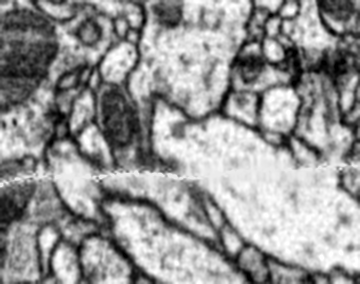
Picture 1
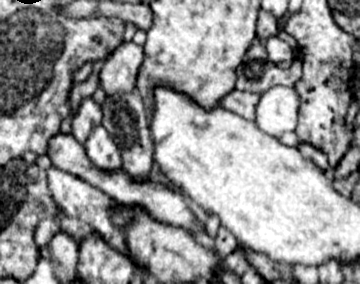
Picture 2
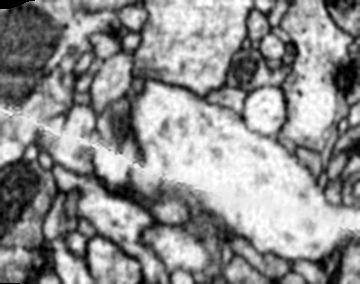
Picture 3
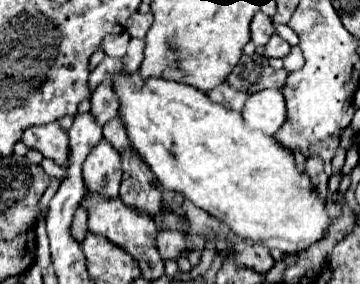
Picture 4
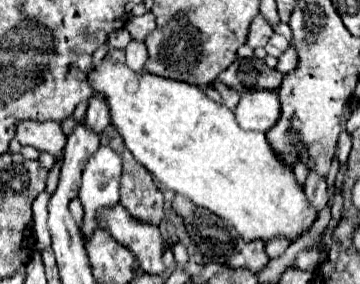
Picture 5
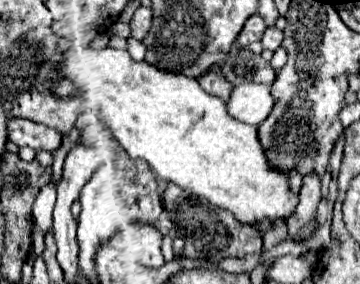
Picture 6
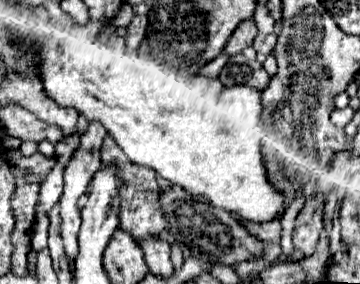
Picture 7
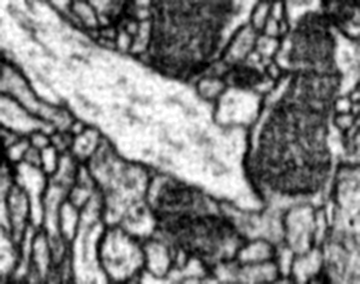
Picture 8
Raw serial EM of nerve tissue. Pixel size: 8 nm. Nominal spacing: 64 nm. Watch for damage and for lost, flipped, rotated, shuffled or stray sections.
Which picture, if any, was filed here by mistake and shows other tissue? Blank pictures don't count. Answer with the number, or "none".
none

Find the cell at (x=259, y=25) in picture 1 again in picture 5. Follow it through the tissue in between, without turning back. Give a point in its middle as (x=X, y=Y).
(x=261, y=31)

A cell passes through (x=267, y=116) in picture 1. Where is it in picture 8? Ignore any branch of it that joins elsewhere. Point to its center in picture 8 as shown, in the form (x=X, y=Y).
(x=236, y=106)

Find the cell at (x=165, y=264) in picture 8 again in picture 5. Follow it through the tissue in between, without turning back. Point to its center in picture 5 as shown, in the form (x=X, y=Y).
(x=144, y=239)

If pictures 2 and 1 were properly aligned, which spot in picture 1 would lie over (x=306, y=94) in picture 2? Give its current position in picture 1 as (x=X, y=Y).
(x=300, y=94)

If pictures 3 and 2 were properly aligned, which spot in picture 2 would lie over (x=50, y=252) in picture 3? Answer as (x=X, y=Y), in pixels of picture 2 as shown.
(x=44, y=250)

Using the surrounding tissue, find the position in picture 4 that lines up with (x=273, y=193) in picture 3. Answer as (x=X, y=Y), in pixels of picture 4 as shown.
(x=280, y=193)

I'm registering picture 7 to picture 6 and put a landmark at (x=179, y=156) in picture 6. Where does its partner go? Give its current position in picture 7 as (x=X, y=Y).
(x=187, y=164)

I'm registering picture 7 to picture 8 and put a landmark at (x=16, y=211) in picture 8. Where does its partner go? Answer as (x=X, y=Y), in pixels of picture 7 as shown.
(x=22, y=213)

